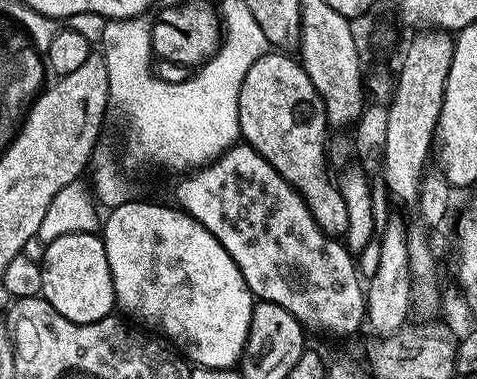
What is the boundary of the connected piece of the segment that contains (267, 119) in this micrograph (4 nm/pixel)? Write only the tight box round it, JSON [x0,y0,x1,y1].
[239,52,349,236]

